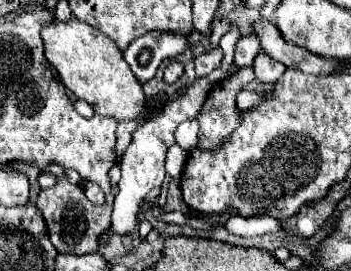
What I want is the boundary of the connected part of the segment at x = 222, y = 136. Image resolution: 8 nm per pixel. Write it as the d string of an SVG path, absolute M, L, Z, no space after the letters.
M241 69L241 71L233 73L231 77L225 77L223 81L219 81L217 85L213 85L201 113L195 117L199 121L199 145L197 145L199 149L207 149L207 151L211 151L213 147L219 149L231 137L233 129L237 129L237 125L241 125L241 109L237 109L235 99L239 95L239 91L245 89L245 85L251 81L251 77L253 77L253 69Z

